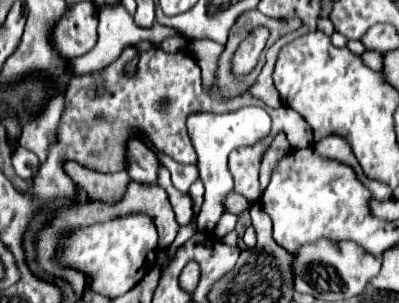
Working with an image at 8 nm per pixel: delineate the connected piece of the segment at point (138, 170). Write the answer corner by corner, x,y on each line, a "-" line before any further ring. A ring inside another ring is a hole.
136,136
128,138
128,166
126,172
132,180
154,184
156,182
156,170
158,170
158,158
152,150
148,150

